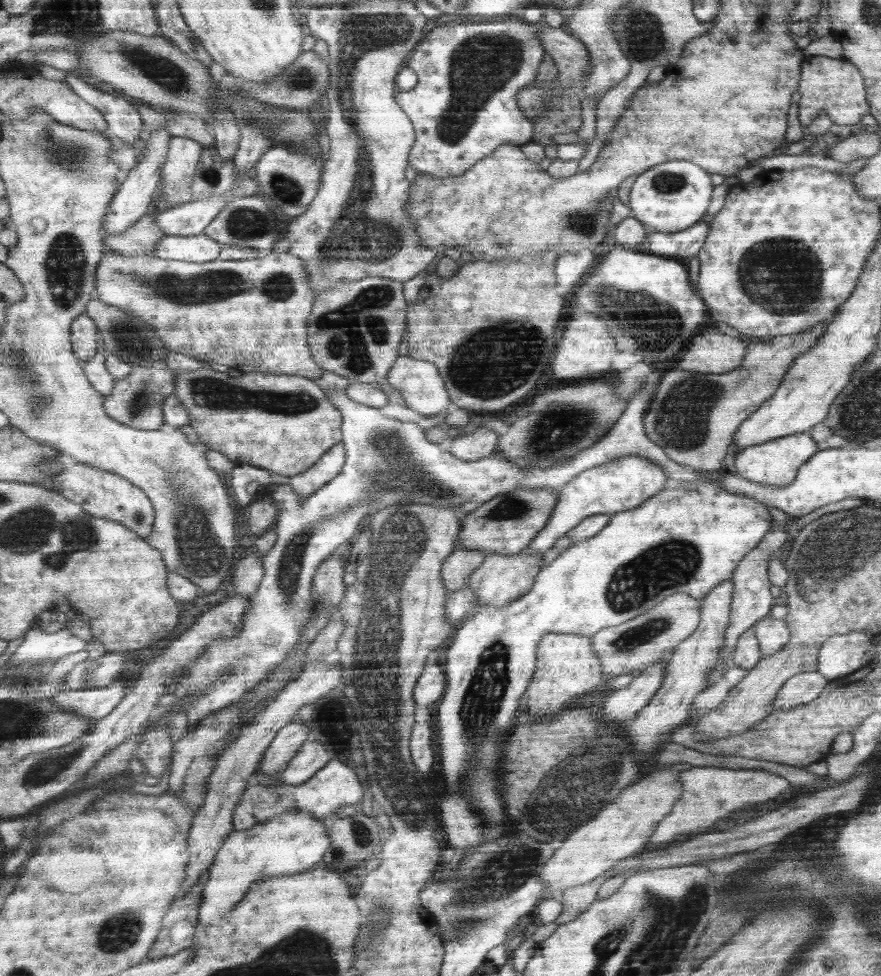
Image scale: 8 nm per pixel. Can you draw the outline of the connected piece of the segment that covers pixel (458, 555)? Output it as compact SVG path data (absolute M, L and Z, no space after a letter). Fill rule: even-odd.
M465 546L456 547L450 557L444 561L442 577L447 584L448 593L458 591L467 585L467 578L483 564L487 552L483 550L470 550Z

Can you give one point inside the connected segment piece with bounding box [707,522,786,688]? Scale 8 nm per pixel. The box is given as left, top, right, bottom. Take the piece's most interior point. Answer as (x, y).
(752, 601)

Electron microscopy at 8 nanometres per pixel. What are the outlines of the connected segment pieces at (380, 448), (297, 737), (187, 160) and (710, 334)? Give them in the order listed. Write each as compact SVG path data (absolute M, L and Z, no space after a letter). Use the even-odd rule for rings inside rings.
M655 379L645 382L630 399L622 418L602 441L596 442L596 446L567 461L552 463L551 467L534 465L527 469L521 469L495 452L475 461L456 458L451 452L442 450L440 444L430 442L415 418L388 418L376 407L366 406L346 395L324 391L344 415L342 445L346 448L346 464L337 477L324 483L303 501L288 482L266 486L267 496L279 505L278 518L274 524L277 539L263 556L266 572L259 589L251 596L239 634L235 638L211 642L207 653L197 660L188 676L188 695L193 698L193 702L186 706L188 731L195 732L219 710L239 705L248 693L267 681L286 660L287 654L302 641L303 630L318 606L318 601L312 597L312 590L319 566L335 550L345 551L350 544L366 536L364 532L372 514L390 504L398 504L400 500L418 501L438 508L460 506L462 513L471 513L481 504L517 489L561 488L580 472L632 454L638 454L662 467L671 484L682 480L701 480L705 476L705 471L669 459L663 448L654 445L648 439L647 432L644 432L643 420L658 392ZM465 502L466 508L463 508Z
M293 720L290 724L284 725L264 753L258 773L278 779L309 739L310 730L304 723Z
M176 136L171 140L169 157L161 172L163 176L159 192L165 202L171 202L170 208L194 201L193 184L204 151L205 145L196 139Z
M718 329L702 331L678 360L678 370L725 374L743 365L748 347L744 337L732 338Z

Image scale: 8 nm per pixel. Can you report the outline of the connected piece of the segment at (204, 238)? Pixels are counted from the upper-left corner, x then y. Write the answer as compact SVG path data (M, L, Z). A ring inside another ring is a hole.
M208 233L198 236L169 234L157 246L155 256L166 260L204 263L218 260L222 251L223 243Z

